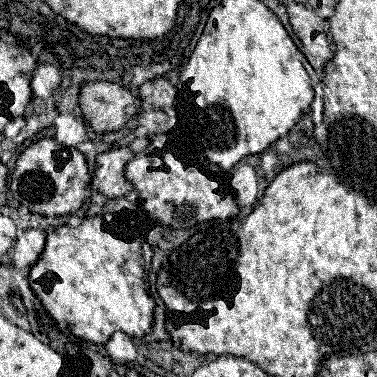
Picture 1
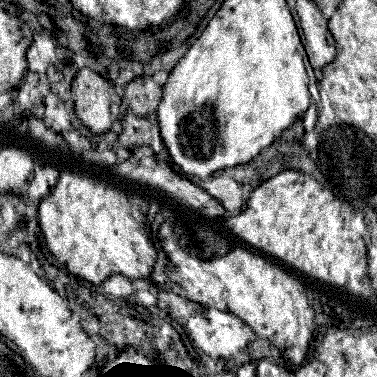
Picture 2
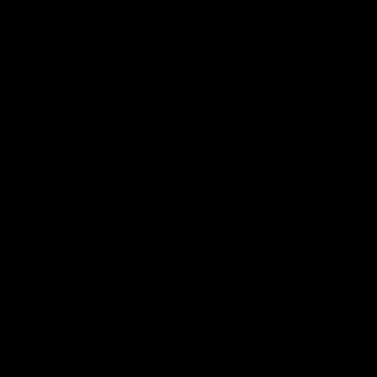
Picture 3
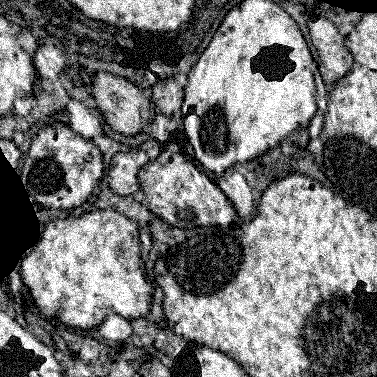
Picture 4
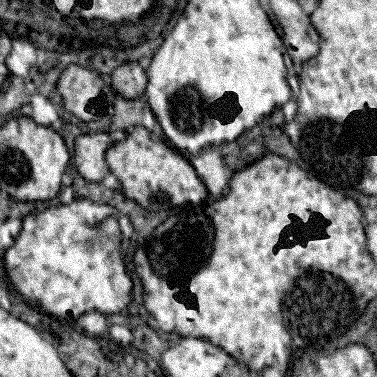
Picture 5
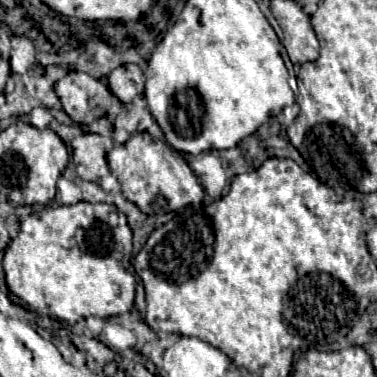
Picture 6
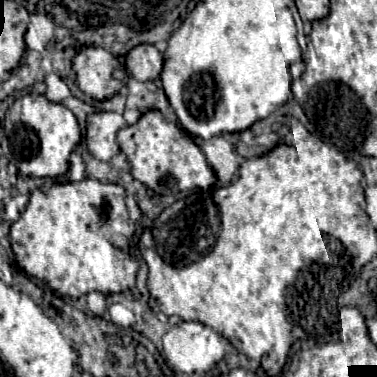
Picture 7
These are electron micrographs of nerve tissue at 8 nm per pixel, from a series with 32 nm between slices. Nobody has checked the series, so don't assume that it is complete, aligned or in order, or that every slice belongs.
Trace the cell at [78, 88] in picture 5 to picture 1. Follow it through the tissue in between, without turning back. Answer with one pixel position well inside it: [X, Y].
[104, 103]

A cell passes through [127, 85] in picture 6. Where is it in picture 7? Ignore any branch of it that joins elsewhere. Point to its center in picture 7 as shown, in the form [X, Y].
[145, 62]

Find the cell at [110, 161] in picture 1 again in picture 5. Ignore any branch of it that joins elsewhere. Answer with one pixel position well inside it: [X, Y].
[90, 149]

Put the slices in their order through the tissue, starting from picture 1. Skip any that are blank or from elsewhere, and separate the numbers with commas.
1, 4, 2, 5, 7, 6

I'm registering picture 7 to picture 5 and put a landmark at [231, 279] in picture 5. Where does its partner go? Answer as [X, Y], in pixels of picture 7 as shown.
[235, 266]

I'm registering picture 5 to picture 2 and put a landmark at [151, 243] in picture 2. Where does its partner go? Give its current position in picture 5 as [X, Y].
[127, 271]

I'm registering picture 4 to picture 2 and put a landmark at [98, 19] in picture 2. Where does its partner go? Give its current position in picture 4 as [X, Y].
[113, 24]

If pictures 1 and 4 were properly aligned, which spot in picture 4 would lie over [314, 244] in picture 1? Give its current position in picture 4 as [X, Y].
[316, 253]

